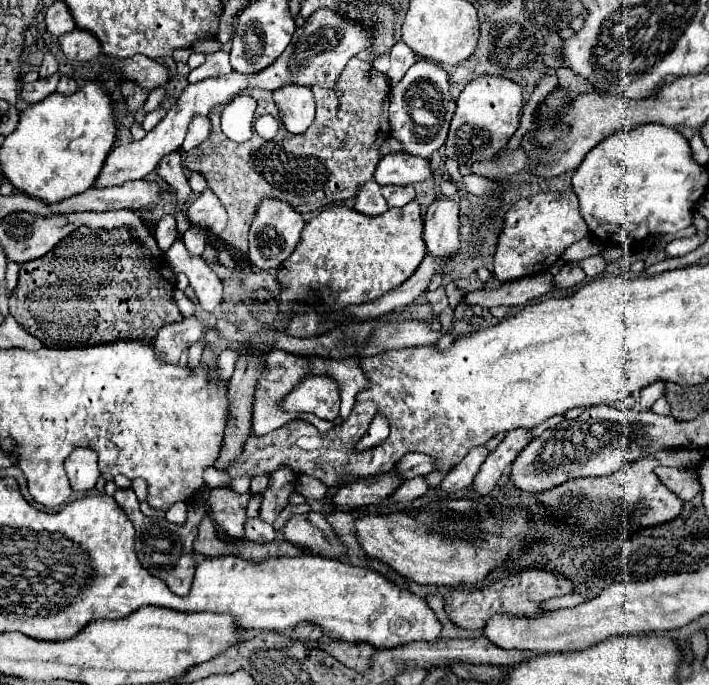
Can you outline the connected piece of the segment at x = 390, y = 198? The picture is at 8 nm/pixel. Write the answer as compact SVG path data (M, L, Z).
M382 186L382 196L386 198L388 206L404 206L410 200L414 200L414 188L412 186Z

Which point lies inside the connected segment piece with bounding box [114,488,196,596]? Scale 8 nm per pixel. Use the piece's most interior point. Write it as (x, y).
(164, 548)

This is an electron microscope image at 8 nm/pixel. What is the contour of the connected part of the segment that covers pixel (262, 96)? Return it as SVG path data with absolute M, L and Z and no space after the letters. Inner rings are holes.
M248 88L248 90L242 90L242 94L248 94L248 96L252 96L252 98L258 102L258 108L256 108L254 118L258 118L258 116L262 116L262 114L272 114L274 118L278 118L276 104L274 104L274 100L272 100L272 92L258 90L258 88Z

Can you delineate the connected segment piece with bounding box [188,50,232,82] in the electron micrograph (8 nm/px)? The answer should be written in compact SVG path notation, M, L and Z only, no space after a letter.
M218 50L218 52L206 54L206 62L202 66L198 66L196 70L192 70L188 80L190 82L200 82L200 80L222 76L222 74L228 74L228 72L232 72L232 66L230 66L230 60L228 60L228 52Z

